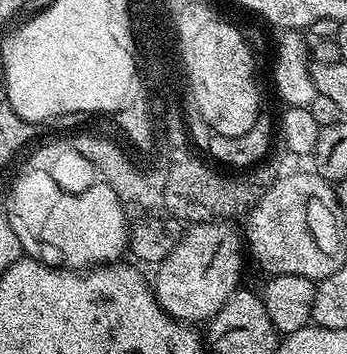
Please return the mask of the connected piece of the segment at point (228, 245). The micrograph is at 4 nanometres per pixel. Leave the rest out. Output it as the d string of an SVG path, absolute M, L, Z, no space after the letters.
M227 220L202 221L189 224L183 230L182 236L173 247L170 255L160 262L156 281L154 277L154 292L158 303L176 321L185 323L197 323L196 321L207 322L215 317L216 313L224 306L226 299L230 299L236 290L241 288L240 272L244 269L246 253L242 248L242 237L237 226Z

